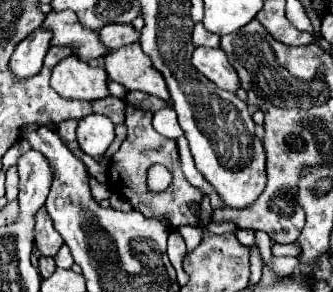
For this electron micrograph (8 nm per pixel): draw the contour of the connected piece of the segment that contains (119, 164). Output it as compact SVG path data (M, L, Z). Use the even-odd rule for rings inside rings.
M127 106L127 138L123 140L121 148L117 150L117 154L113 154L111 164L109 164L109 182L111 186L121 192L137 212L141 212L147 218L159 218L161 222L165 222L171 228L179 228L183 224L195 224L195 214L189 210L189 202L201 202L201 190L193 188L187 178L181 172L181 164L179 164L179 152L177 152L177 144L175 140L169 140L161 134L157 134L151 126L151 116L149 112L143 112L139 108L131 108ZM151 164L167 164L167 168L173 172L173 184L169 186L169 190L161 192L161 194L151 194L145 186L145 174L147 168Z

